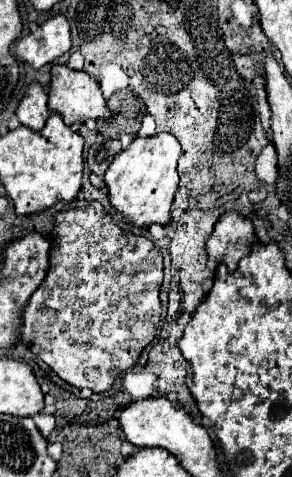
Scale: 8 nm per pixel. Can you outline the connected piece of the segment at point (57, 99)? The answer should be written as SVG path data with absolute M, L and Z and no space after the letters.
M59 64L51 68L49 110L61 114L69 126L89 118L109 118L99 84L87 72Z

